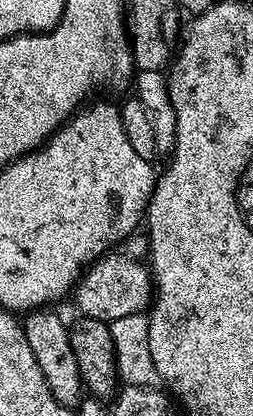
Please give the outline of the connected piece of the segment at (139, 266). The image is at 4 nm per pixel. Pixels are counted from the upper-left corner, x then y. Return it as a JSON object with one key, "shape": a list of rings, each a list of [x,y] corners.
{"shape":[[[106,252],[86,269],[81,275],[75,289],[72,291],[72,301],[77,301],[77,306],[82,315],[95,320],[110,323],[121,319],[122,316],[143,314],[150,309],[155,297],[153,275],[150,267],[144,261],[136,262],[125,254]]]}

